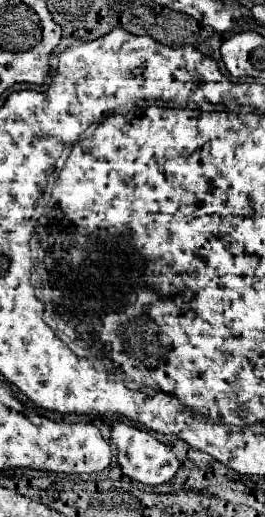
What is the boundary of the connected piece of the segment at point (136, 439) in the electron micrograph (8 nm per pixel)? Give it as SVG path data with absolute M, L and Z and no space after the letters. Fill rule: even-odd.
M113 423L113 431L111 431L111 441L117 445L117 459L119 459L119 465L123 469L123 473L139 483L145 483L145 485L161 485L161 483L167 483L173 479L173 475L177 473L179 469L179 461L177 457L173 455L173 451L159 443L149 431L145 429L139 429L139 427L133 427L129 423Z

